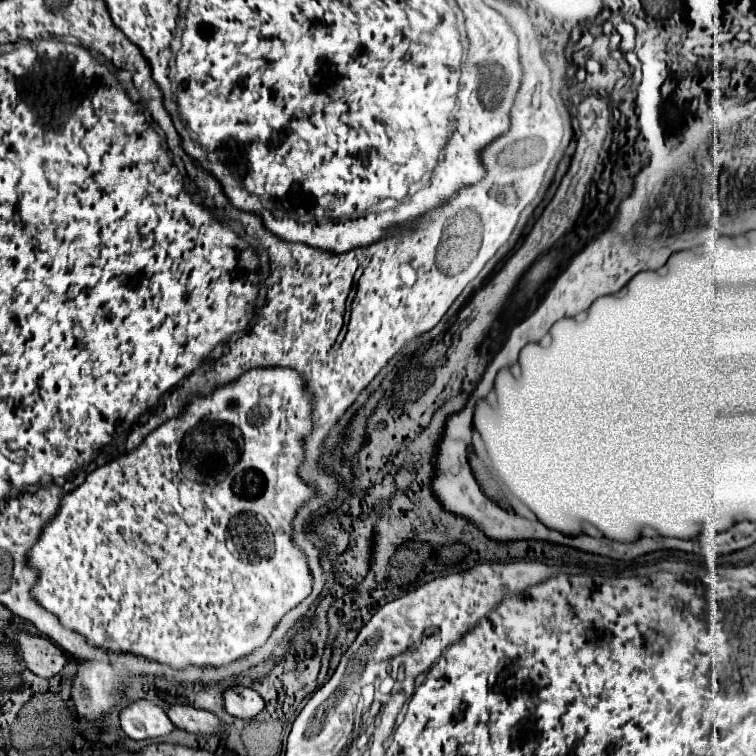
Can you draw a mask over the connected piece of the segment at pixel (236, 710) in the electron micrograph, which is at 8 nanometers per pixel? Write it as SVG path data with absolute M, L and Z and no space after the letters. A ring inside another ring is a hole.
M239 686L225 692L225 708L231 716L243 720L255 720L263 712L265 700L257 692Z

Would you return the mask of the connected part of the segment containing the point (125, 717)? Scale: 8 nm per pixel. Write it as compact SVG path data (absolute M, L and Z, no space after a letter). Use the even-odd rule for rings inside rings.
M139 700L121 712L121 728L133 740L159 738L175 730L167 714L147 700Z

